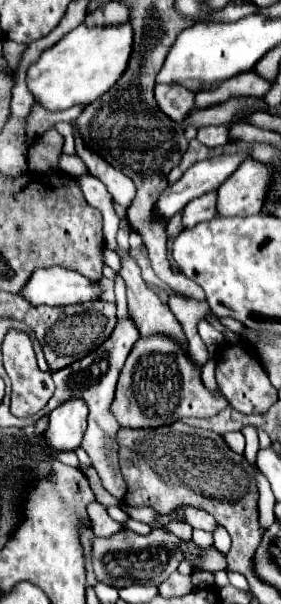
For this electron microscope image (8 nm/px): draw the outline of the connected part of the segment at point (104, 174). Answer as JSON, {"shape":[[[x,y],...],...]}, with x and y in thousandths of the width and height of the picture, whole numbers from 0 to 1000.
{"shape":[[[263,217],[263,227],[270,227],[270,253],[278,260],[306,270],[306,276],[320,280],[320,286],[335,293],[349,293],[377,313],[391,316],[391,323],[406,326],[406,333],[420,339],[434,339],[441,346],[463,343],[463,333],[477,329],[484,323],[484,306],[477,300],[463,300],[463,293],[448,293],[427,280],[406,280],[391,270],[377,270],[363,260],[349,260],[335,250],[306,247],[292,240],[292,230],[278,227],[278,220]]]}

